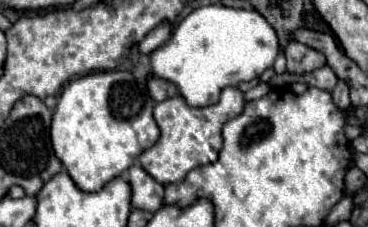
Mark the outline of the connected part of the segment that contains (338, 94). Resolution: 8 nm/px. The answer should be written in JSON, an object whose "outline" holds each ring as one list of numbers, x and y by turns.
{"outline":[[340,80,332,92,332,100,340,110,348,110,350,108,350,98,348,98,348,86,344,80]]}

